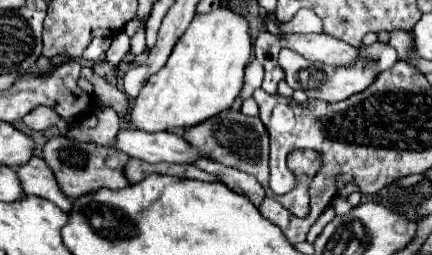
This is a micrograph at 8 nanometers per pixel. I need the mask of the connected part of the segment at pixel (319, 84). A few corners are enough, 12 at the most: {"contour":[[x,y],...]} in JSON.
{"contour":[[362,47],[354,67],[310,63],[290,49],[280,67],[310,99],[344,101],[398,61],[396,49]]}

